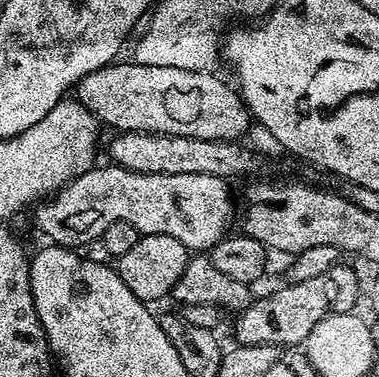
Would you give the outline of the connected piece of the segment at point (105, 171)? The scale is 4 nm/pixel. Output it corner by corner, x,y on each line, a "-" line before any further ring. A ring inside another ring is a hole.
94,166
36,205
37,228
46,241
77,250
99,240
111,222
131,222
144,235
171,235
188,250
201,254
232,229
230,181
211,174
149,175
108,167

